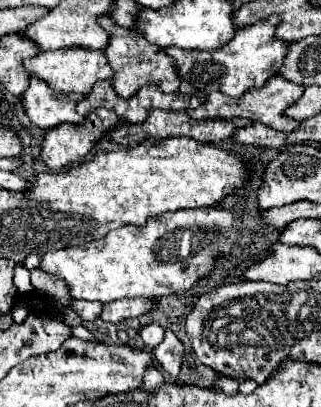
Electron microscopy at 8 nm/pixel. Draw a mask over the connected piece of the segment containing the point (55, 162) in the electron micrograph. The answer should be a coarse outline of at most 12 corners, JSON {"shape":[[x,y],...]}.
{"shape":[[96,108],[82,124],[56,126],[40,160],[54,172],[82,162],[118,116]]}

